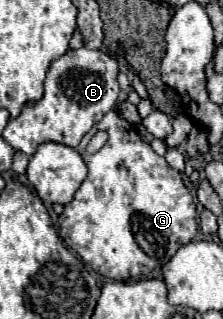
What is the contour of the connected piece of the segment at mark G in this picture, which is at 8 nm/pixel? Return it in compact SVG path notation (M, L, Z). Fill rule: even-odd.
M118 111L106 113L104 119L84 135L76 151L88 165L88 177L64 207L58 225L62 241L96 273L114 281L136 279L168 263L180 245L196 237L196 201L186 189L182 175L172 169L164 157L156 155ZM96 131L106 131L108 141L98 153L88 155L86 141L90 141Z

